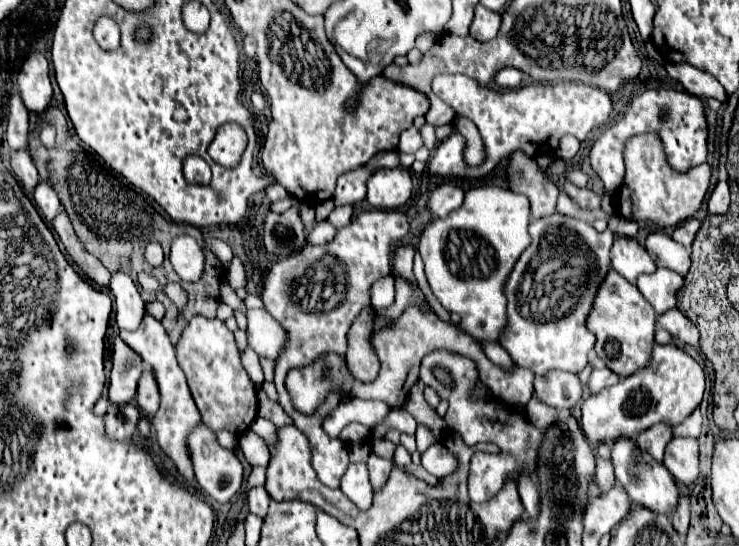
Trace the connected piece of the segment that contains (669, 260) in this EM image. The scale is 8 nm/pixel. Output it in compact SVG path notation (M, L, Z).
M651 232L647 236L647 252L649 256L655 260L655 264L659 268L671 268L675 272L679 272L681 276L687 274L689 266L691 266L691 248L685 248L683 244L675 242L669 234L665 232Z

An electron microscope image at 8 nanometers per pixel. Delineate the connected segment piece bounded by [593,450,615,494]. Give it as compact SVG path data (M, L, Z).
M593 450L595 460L597 460L597 472L595 472L595 478L597 478L597 484L601 486L601 494L607 492L613 484L615 484L615 476L613 476L613 468L609 464L609 460L603 460L596 450Z

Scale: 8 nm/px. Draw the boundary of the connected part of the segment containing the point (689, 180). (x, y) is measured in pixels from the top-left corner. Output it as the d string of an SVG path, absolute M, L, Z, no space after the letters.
M639 134L631 136L625 142L625 188L629 190L629 200L631 206L625 202L627 196L621 196L619 192L619 210L627 208L627 218L643 222L649 220L659 228L671 228L693 216L707 190L709 190L709 178L711 178L711 168L709 164L699 164L689 168L687 172L677 172L667 164L667 156L663 150L663 142L659 140L657 134Z

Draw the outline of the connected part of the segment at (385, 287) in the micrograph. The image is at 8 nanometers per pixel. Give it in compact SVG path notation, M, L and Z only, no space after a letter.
M385 276L385 278L377 280L373 284L373 288L371 288L371 304L373 304L373 308L391 306L393 296L395 296L395 278L393 276Z

